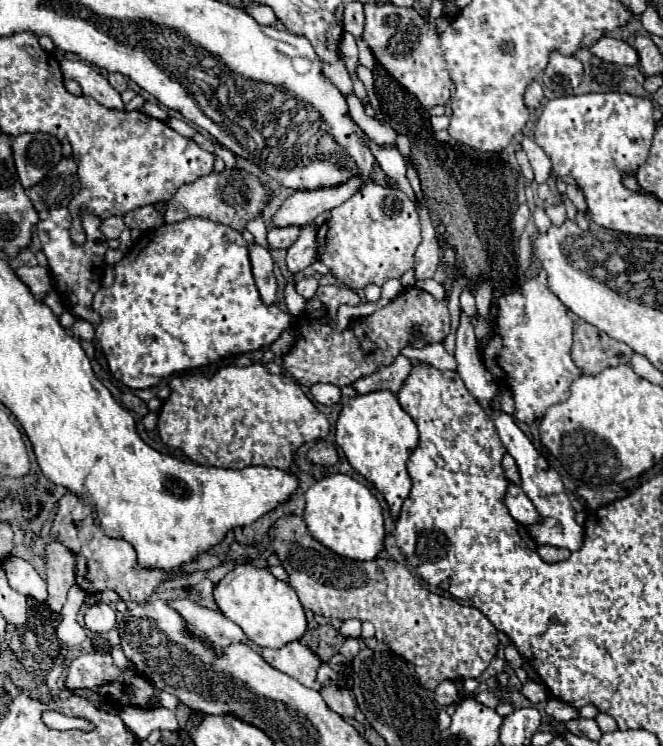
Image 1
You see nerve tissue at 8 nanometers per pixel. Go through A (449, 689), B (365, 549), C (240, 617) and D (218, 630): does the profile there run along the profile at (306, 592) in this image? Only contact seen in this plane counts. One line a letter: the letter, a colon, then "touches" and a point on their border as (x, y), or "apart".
A: touches (442, 681)
B: touches (331, 549)
C: touches (296, 594)
D: apart

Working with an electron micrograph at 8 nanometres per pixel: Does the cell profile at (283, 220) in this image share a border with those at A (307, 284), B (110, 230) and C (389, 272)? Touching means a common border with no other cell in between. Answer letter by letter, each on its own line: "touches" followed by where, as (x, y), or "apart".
A: apart
B: apart
C: touches (351, 195)

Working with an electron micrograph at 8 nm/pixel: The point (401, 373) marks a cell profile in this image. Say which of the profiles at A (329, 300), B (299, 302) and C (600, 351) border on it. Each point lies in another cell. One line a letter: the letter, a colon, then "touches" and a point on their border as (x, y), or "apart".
A: touches (377, 369)
B: apart
C: apart

